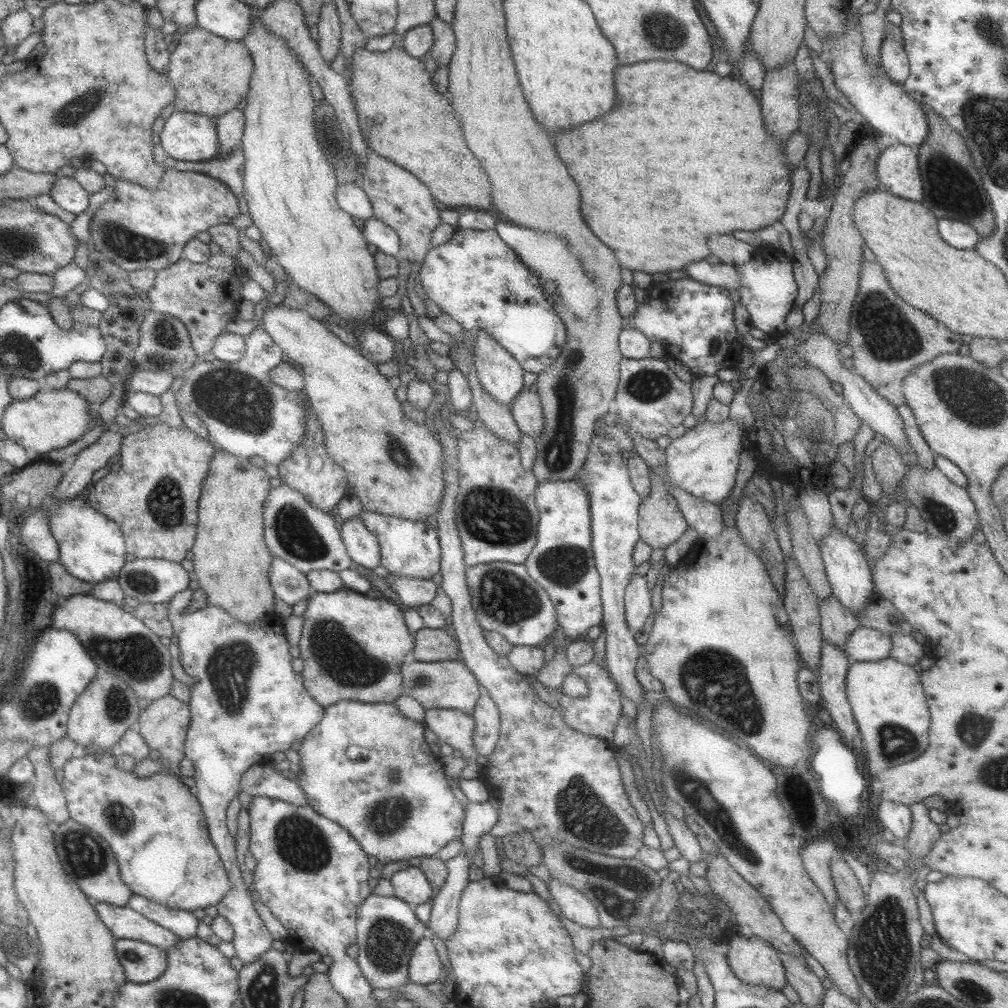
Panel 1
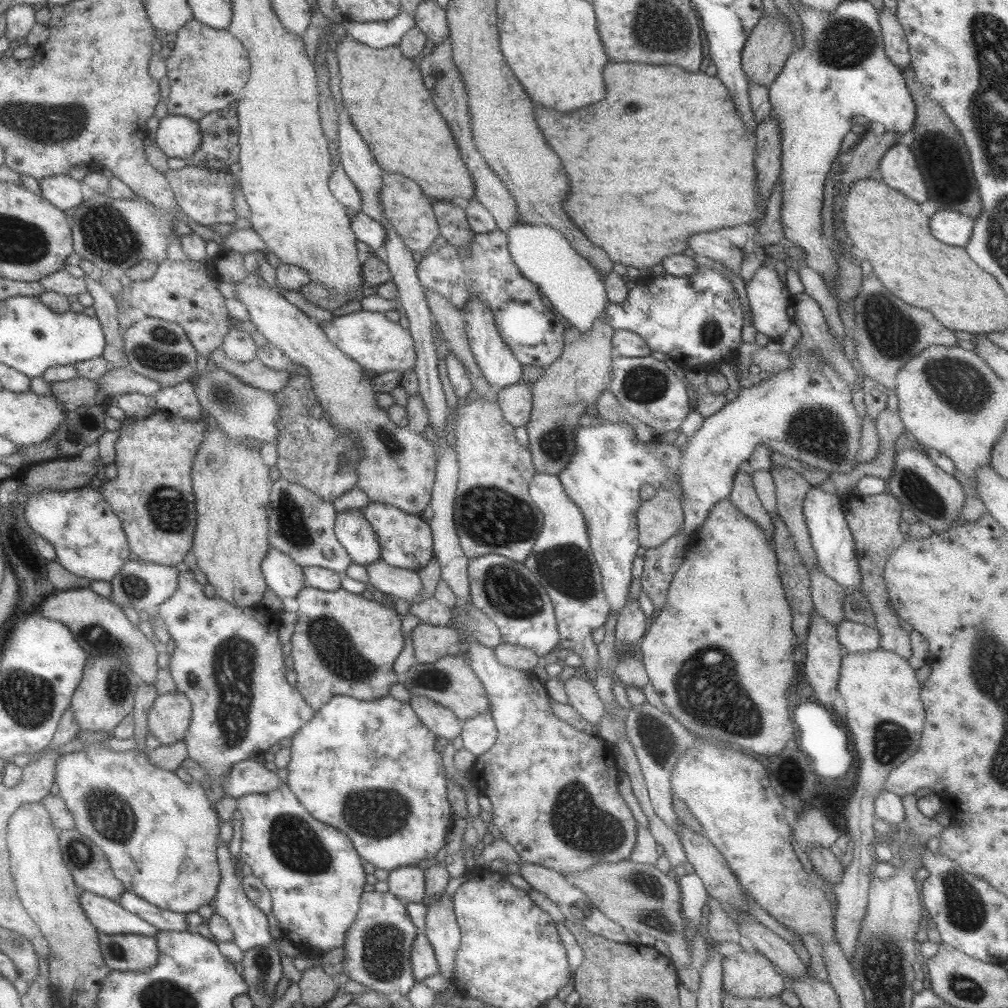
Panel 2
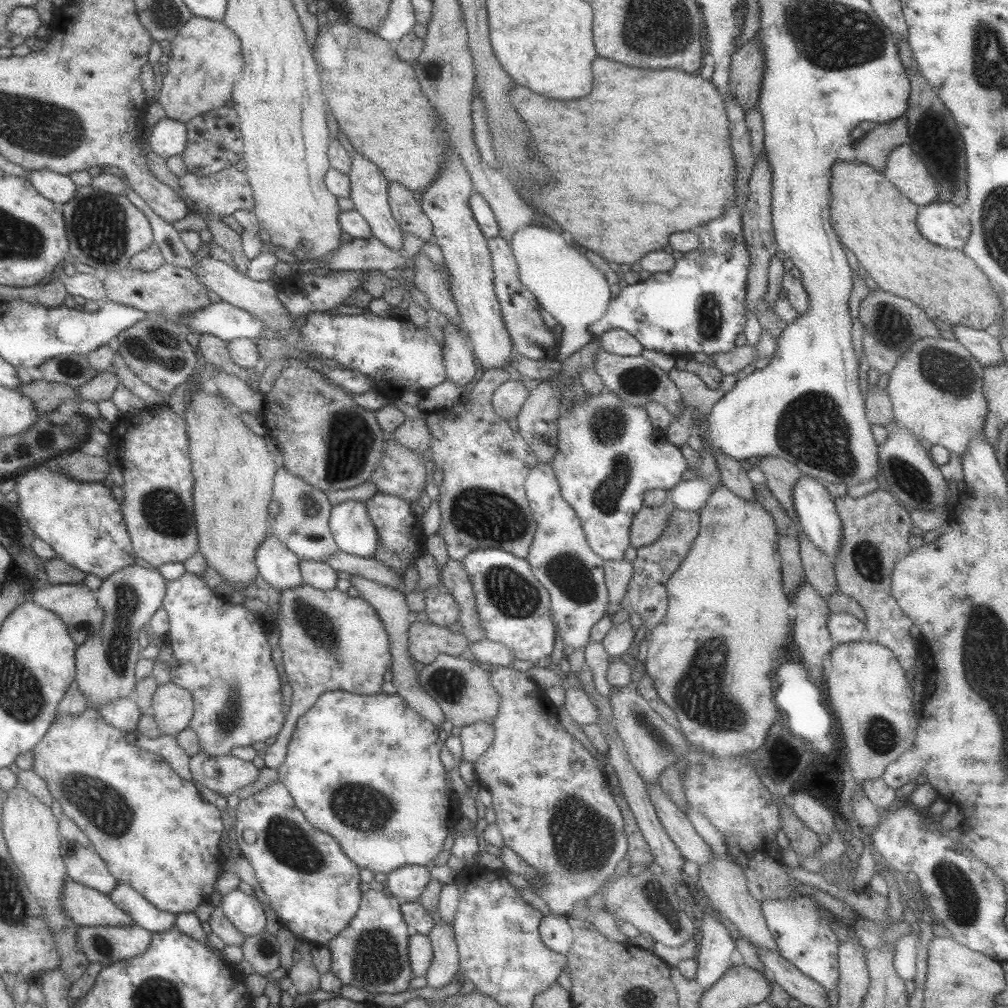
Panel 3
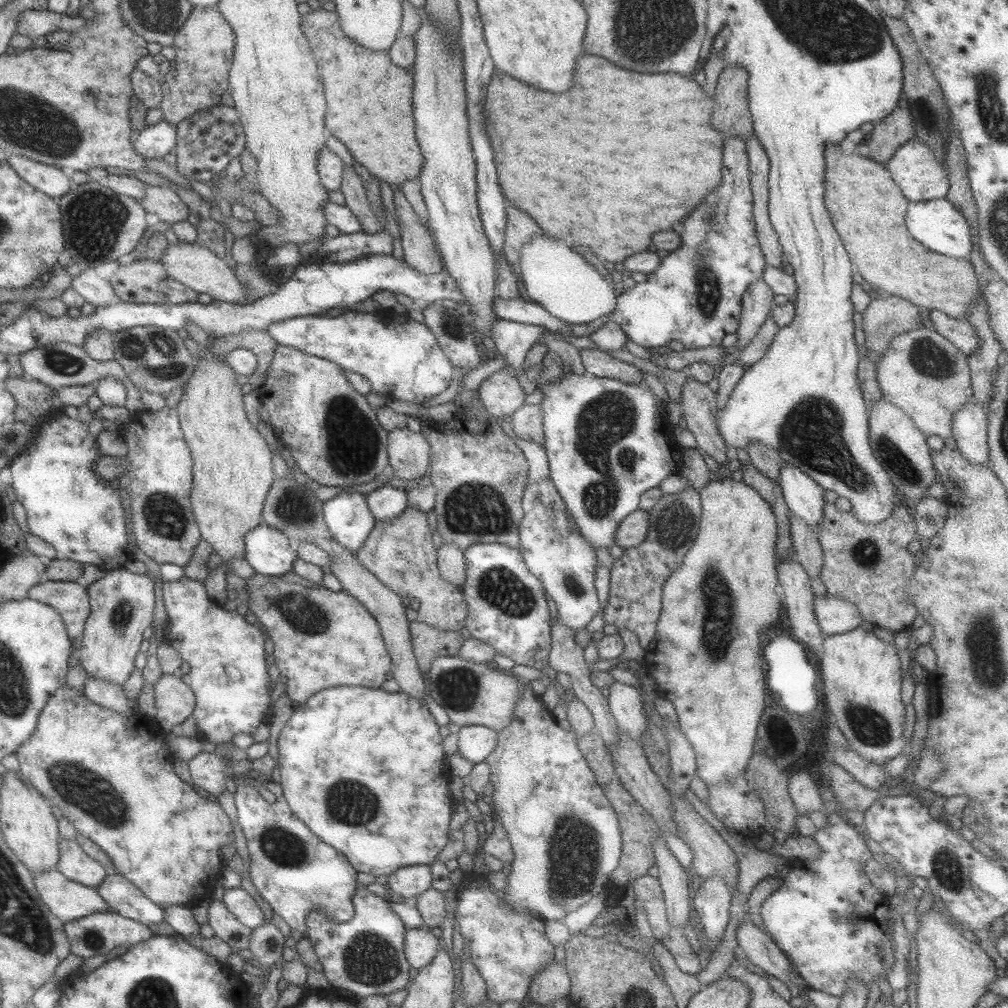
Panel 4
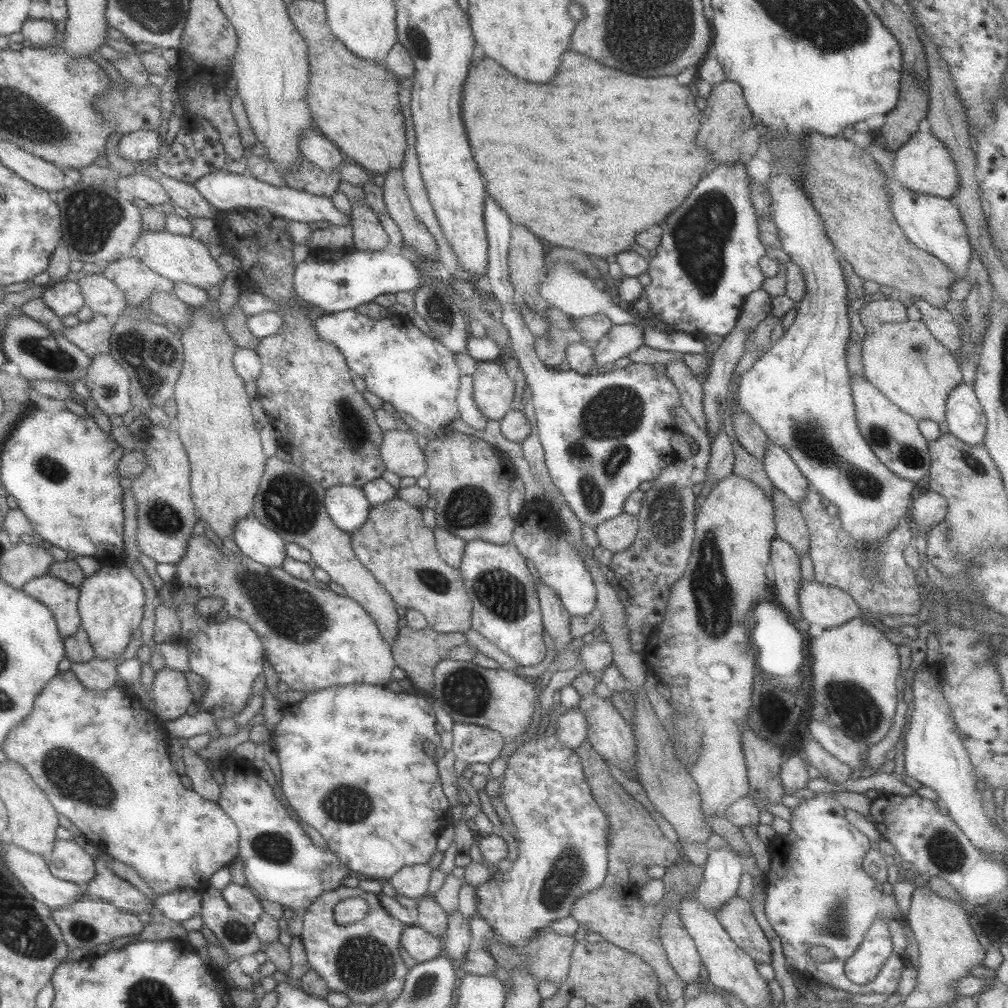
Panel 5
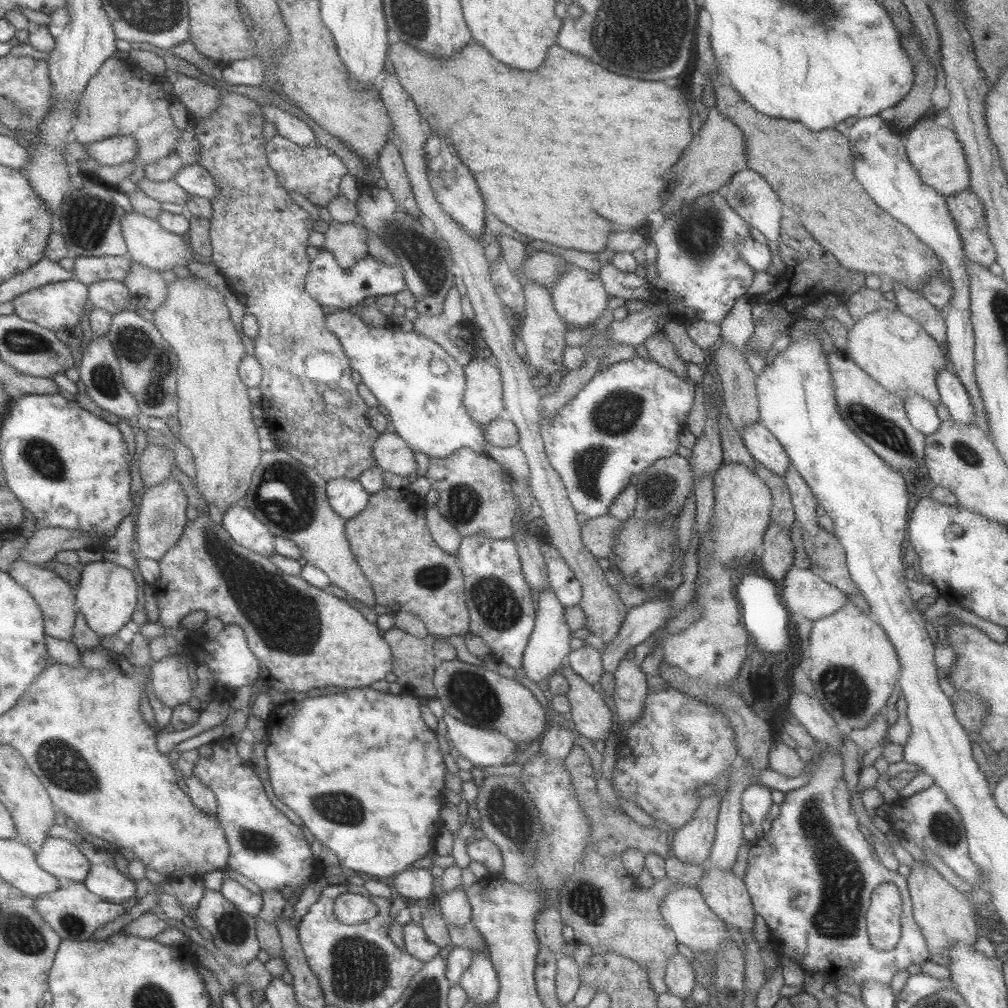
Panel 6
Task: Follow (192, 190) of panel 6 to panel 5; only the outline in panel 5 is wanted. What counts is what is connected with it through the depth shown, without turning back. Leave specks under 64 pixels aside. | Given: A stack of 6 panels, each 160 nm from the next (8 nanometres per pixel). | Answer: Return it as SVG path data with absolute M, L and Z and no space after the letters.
M221 169L212 174L206 174L202 179L193 184L204 198L207 198L212 206L221 211L233 211L236 207L264 207L277 215L298 222L326 221L332 225L344 226L351 222L350 216L346 216L330 200L330 197L316 196L290 187L276 188L270 184L261 182L256 178L245 174L232 174Z

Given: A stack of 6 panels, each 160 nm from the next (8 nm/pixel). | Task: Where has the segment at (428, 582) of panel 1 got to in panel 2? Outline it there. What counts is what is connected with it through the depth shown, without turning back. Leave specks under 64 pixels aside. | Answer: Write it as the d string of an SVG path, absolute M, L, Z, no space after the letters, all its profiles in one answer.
M383 561L365 566L370 584L390 598L413 602L422 594L422 580L416 571L403 569Z

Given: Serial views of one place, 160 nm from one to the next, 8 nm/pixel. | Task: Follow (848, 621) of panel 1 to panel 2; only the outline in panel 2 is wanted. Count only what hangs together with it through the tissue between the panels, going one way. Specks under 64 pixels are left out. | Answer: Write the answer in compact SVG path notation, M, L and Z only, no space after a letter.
M820 566L808 572L815 609L838 628L841 620L846 619L843 611L844 599L847 595L845 588L836 584L830 576L826 576Z

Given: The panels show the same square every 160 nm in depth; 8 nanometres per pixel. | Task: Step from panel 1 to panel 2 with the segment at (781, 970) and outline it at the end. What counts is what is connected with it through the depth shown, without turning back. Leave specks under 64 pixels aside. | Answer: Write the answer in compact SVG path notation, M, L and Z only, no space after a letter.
M742 949L735 955L724 957L723 988L726 995L736 999L771 998L778 997L786 990L786 982L784 975L779 974L763 954L755 950L754 953L747 953Z

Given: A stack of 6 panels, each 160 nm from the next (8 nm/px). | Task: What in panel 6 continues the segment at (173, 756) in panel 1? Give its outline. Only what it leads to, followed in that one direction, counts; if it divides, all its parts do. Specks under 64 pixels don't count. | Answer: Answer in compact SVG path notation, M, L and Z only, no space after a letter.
M184 651L180 660L178 656L170 655L151 666L151 682L154 694L162 704L173 709L179 704L188 702L193 695L193 685L188 677L186 663L192 658Z

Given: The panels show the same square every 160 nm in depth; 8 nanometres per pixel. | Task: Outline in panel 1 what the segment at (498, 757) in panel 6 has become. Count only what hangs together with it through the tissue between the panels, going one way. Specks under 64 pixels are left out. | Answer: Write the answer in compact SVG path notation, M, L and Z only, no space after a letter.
M481 687L480 698L471 715L475 722L472 735L474 748L478 754L487 757L498 744L501 720L497 704L484 687Z

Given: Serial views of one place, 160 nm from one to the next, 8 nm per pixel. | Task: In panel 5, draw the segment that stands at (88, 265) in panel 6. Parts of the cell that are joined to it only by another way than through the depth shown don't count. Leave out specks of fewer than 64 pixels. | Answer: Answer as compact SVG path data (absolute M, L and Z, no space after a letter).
M133 253L109 261L100 273L123 290L130 307L144 304L154 291L174 293L174 281L155 273Z

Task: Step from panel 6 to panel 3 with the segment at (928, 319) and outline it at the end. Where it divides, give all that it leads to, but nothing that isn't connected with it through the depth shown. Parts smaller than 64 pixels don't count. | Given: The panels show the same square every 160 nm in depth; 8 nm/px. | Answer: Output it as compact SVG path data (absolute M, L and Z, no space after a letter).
M951 325L953 333L974 358L984 366L1005 362L999 337L991 336L986 329L975 329L964 325Z

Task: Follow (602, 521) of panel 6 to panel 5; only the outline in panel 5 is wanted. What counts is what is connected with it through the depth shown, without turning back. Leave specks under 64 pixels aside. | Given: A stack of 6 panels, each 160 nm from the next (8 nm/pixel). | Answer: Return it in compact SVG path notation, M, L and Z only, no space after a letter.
M618 514L615 518L602 522L595 529L599 546L608 549L613 554L618 553L629 548L634 542L638 532L638 516Z

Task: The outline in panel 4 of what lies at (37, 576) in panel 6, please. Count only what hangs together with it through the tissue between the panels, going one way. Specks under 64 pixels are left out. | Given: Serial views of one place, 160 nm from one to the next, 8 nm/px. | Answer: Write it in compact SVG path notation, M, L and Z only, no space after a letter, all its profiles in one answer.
M49 580L30 588L28 597L55 608L63 618L68 636L82 639L85 622L90 614L87 587L79 582Z

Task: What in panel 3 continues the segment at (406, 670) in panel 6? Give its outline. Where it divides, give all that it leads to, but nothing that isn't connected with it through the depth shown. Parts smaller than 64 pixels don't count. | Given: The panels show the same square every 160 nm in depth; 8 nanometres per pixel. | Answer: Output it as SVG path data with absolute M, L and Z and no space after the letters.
M413 619L409 628L408 648L413 661L430 665L440 654L462 656L471 642L463 633L454 633L448 627Z

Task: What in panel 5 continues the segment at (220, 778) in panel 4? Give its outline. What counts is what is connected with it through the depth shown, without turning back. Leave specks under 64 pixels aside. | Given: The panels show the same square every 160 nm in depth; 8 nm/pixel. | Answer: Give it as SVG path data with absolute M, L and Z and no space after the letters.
M182 740L182 758L185 763L185 774L191 778L193 790L202 798L218 803L221 798L221 786L212 778L207 762L196 755L186 740Z

